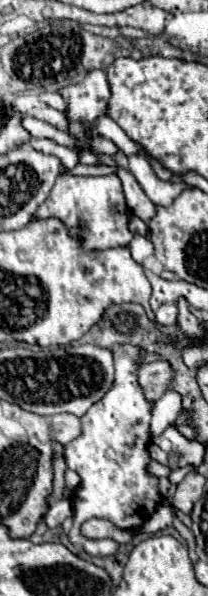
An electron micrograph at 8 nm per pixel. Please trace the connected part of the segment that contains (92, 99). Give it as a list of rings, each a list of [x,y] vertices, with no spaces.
[[[99,69],[91,71],[79,85],[61,89],[61,95],[69,103],[69,133],[81,141],[89,139],[85,133],[85,123],[93,123],[97,117],[105,115],[105,101],[109,101],[109,83],[105,81],[105,73]]]

